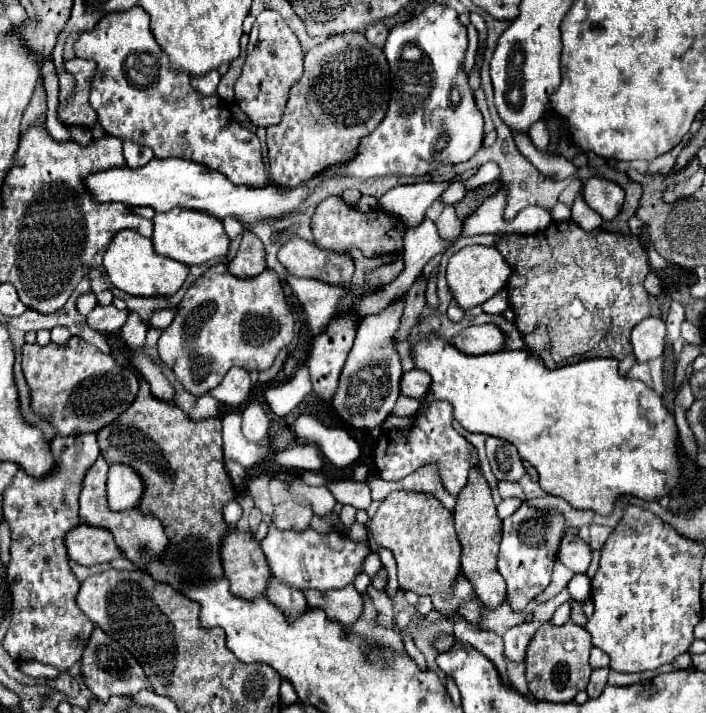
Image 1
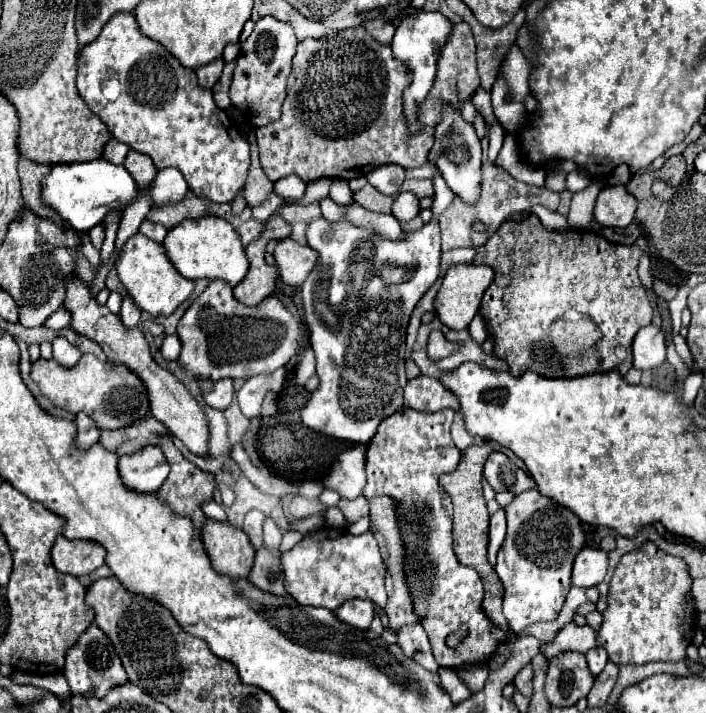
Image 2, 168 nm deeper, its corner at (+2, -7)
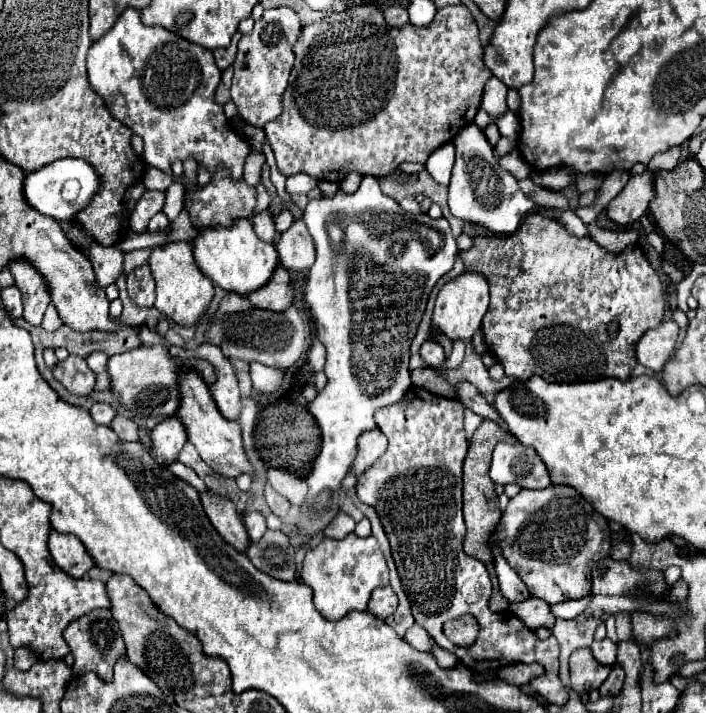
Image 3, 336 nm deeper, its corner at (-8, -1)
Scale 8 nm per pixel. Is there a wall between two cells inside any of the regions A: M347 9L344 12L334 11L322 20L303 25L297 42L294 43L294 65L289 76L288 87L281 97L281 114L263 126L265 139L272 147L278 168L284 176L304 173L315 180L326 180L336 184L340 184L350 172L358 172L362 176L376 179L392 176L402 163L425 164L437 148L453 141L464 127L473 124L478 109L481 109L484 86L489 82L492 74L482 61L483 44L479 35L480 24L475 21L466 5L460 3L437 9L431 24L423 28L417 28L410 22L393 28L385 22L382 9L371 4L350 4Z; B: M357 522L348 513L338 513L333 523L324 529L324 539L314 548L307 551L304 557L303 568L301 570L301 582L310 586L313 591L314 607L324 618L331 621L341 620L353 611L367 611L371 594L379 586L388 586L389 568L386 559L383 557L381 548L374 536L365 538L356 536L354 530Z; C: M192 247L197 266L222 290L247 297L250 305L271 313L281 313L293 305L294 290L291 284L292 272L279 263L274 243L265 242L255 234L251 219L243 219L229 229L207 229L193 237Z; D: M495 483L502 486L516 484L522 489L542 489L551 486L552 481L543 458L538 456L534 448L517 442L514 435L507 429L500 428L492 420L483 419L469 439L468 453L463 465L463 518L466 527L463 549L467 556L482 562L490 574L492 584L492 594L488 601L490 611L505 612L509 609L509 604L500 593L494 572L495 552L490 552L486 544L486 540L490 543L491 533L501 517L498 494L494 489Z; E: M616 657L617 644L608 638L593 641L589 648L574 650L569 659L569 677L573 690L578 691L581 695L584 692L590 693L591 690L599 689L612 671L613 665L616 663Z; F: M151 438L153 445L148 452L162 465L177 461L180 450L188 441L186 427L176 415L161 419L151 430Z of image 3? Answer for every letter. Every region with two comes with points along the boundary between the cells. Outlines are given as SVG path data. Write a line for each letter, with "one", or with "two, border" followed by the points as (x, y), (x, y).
A: one
B: two, border (353, 533), (348, 533), (340, 539), (325, 537)
C: two, border (280, 264), (273, 271), (270, 279), (261, 288), (253, 291), (247, 297)
D: two, border (516, 441), (513, 443), (499, 442), (493, 448), (488, 474), (495, 482)
E: two, border (589, 648), (591, 654), (600, 663), (611, 667)
F: one

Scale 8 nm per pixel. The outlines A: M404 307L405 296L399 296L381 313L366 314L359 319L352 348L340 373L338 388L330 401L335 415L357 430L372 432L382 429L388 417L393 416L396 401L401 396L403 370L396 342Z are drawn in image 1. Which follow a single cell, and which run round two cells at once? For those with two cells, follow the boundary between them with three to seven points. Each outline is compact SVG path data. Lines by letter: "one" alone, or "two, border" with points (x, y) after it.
A: one

